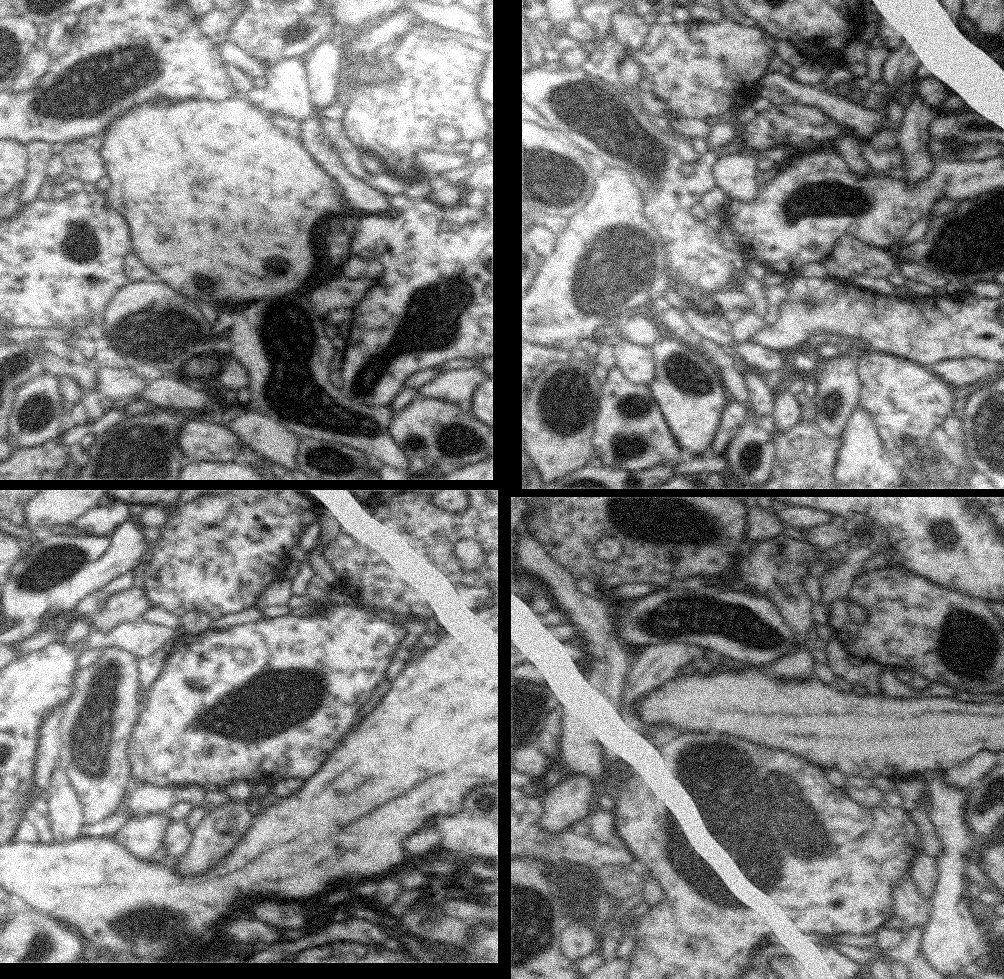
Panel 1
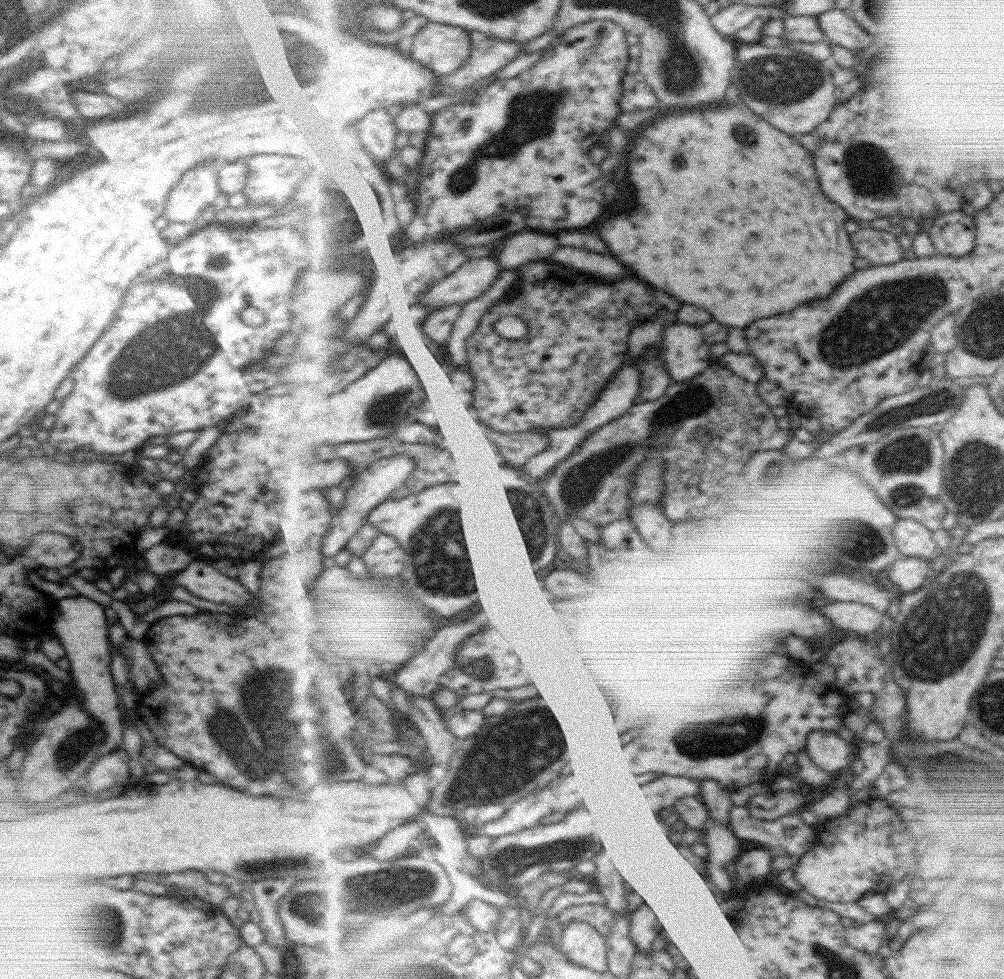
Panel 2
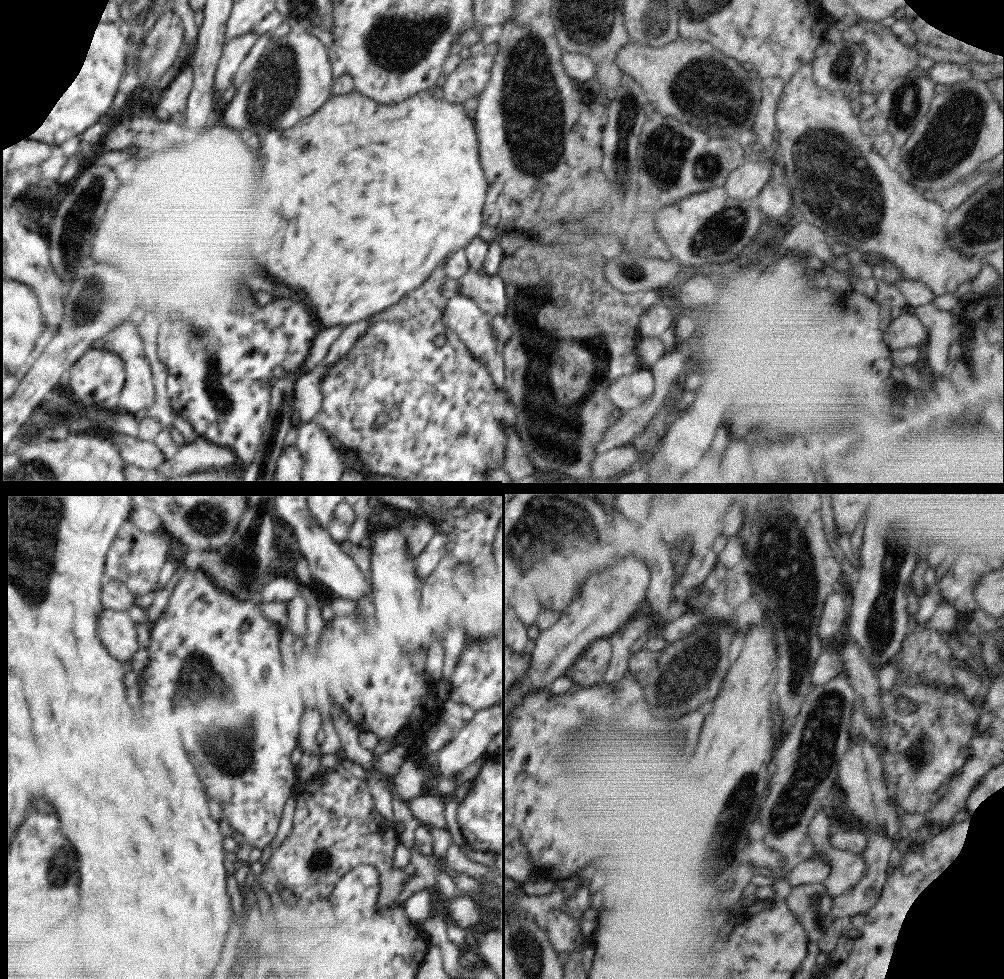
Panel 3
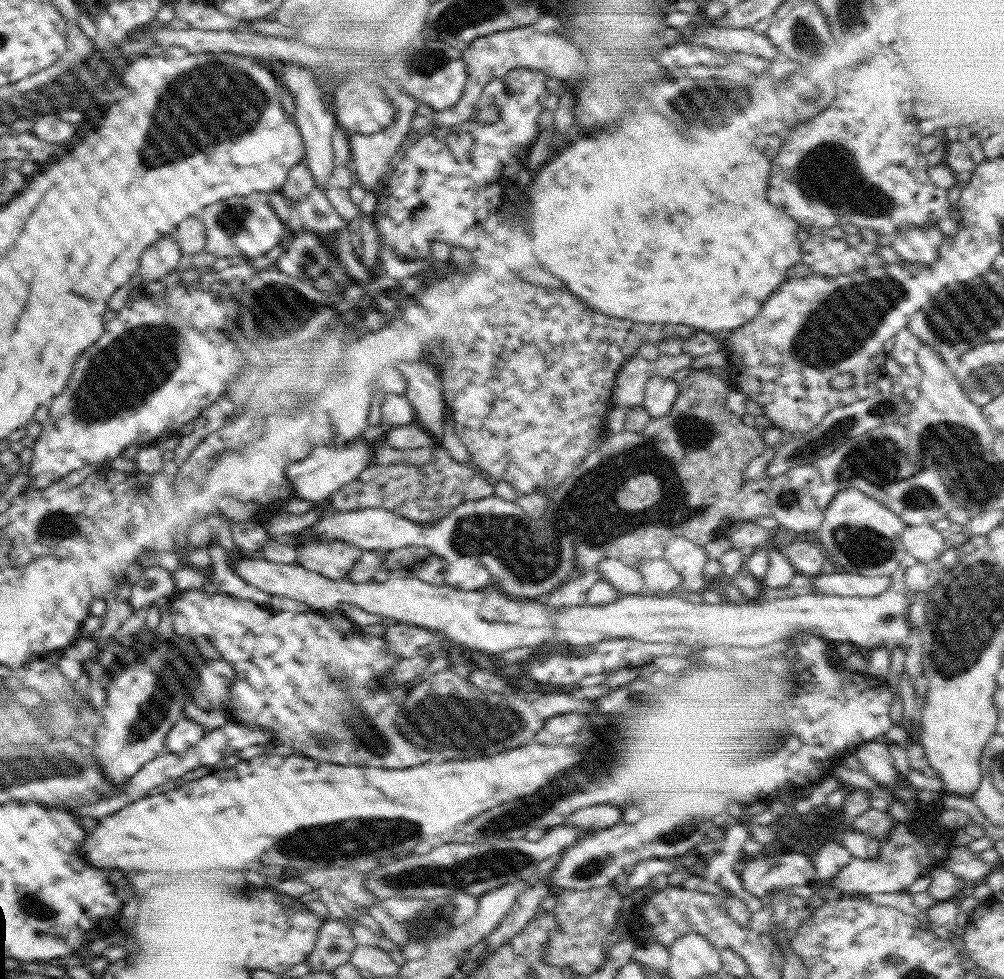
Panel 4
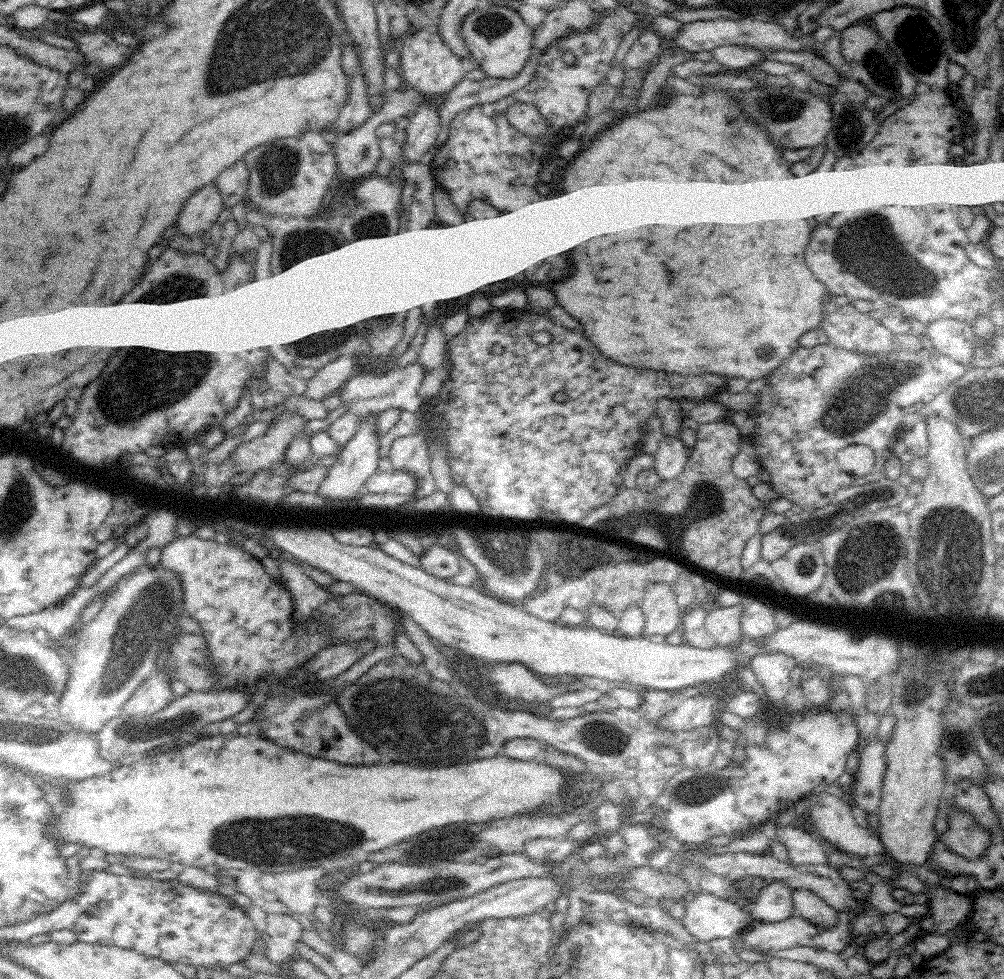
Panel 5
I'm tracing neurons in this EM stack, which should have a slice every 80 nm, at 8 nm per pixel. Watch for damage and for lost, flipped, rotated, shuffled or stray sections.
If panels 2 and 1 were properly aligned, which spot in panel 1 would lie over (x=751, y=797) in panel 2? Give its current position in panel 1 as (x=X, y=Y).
(x=814, y=135)

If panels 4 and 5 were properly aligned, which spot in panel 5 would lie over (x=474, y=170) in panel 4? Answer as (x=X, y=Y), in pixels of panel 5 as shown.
(x=526, y=139)

